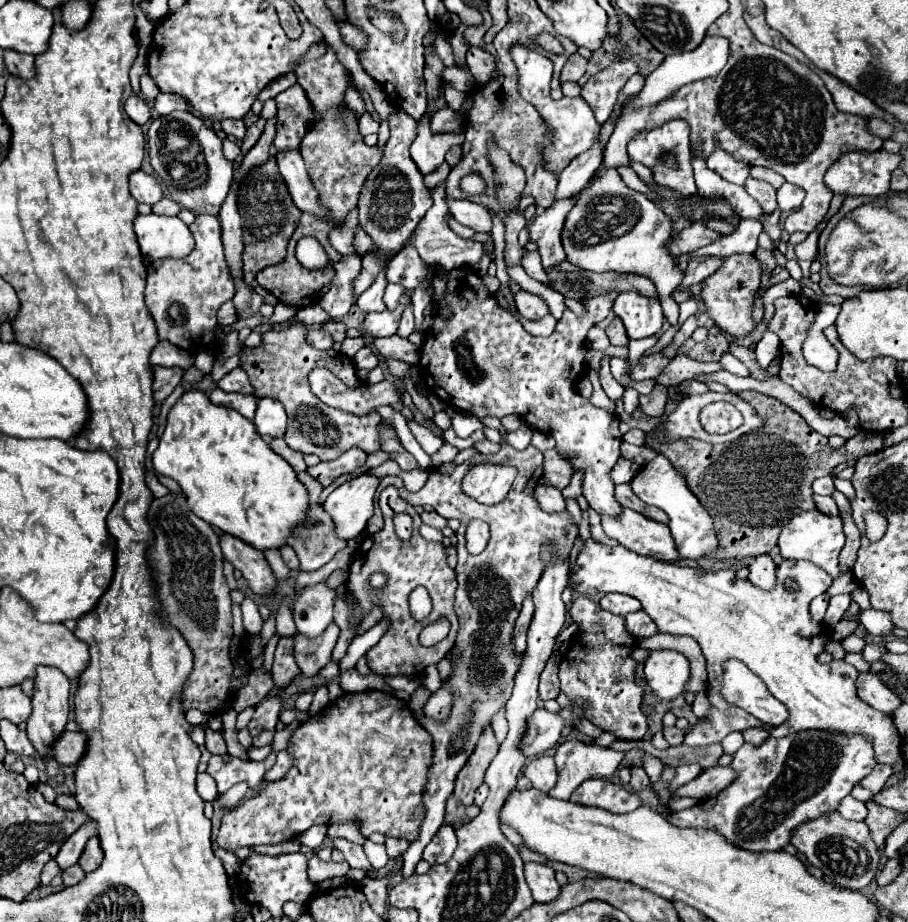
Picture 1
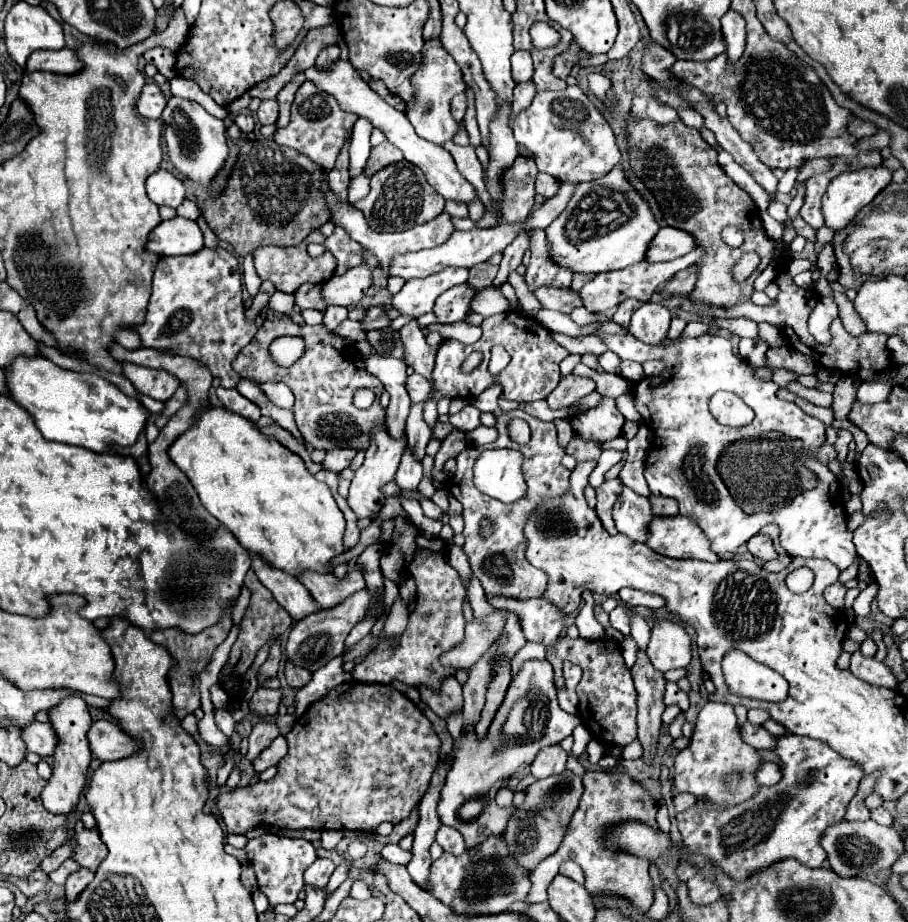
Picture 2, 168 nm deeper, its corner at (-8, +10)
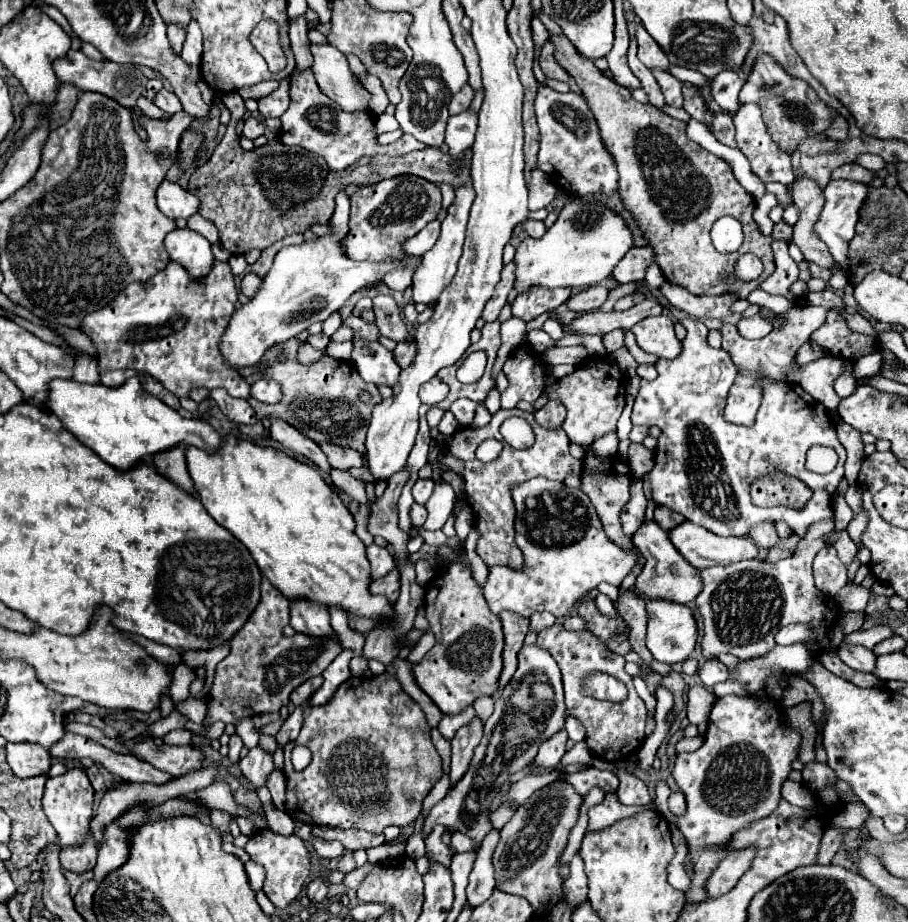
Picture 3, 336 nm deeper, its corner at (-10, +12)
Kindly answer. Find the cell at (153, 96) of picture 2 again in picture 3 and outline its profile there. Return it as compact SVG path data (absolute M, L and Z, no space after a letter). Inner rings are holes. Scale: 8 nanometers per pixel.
M160 89L160 91L156 93L156 97L154 97L154 103L156 103L164 113L170 113L170 115L182 109L178 97L176 97L172 91L168 91L168 89Z

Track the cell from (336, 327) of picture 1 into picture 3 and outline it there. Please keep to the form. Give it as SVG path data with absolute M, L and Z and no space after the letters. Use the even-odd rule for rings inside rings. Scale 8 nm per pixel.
M376 295L374 297L374 313L376 313L376 325L380 333L394 341L410 339L406 323L400 317L400 309L392 295Z

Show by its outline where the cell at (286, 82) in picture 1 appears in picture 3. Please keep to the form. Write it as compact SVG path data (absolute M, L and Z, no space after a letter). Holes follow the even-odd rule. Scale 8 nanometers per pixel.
M312 45L312 55L312 71L318 87L344 111L362 111L372 117L374 111L370 111L370 93L362 89L362 83L358 83L356 75L352 75L346 55L332 45Z

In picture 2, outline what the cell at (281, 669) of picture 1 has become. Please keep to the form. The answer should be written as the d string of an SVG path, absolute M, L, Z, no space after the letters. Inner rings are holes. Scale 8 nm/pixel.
M286 663L284 673L286 673L288 687L292 687L292 689L300 689L300 687L304 687L306 683L310 683L310 679L312 679L312 673L310 673L310 671L300 669L300 667L292 665L292 663Z

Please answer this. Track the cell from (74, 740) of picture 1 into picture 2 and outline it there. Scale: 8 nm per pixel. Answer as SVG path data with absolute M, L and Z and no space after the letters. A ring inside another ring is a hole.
M96 721L88 731L88 739L92 745L92 755L100 761L116 761L132 757L140 751L142 743L122 731L118 725L110 721Z

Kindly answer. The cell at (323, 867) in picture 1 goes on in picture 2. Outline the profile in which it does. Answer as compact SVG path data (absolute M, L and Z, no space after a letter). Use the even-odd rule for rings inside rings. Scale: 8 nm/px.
M316 859L306 871L304 871L304 883L312 885L316 889L326 887L330 875L334 873L336 865L330 859Z

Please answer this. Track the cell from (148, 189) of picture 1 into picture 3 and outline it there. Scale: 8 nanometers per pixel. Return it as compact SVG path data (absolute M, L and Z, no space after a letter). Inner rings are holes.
M164 179L158 185L156 201L158 201L158 209L170 219L176 219L176 217L186 219L198 211L198 199L190 191L182 189L178 183L168 179Z

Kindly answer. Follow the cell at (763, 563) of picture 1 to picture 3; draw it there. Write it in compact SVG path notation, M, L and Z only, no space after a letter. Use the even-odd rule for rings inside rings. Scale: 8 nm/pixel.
M760 523L760 525L752 527L752 529L750 529L750 539L752 539L758 547L764 547L764 549L774 547L776 541L778 541L774 523Z

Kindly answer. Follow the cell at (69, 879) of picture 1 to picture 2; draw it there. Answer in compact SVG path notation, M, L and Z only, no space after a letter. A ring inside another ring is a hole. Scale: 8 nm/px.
M78 869L76 873L72 873L66 881L66 901L76 901L92 879L94 879L94 873L88 869Z

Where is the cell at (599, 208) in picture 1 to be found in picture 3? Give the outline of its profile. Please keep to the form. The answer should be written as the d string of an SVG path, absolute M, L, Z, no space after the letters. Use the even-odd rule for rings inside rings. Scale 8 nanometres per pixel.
M574 199L566 203L556 223L542 239L526 237L516 249L516 291L522 293L530 285L554 287L590 287L610 277L618 261L634 247L634 233L624 217L608 209L602 201Z

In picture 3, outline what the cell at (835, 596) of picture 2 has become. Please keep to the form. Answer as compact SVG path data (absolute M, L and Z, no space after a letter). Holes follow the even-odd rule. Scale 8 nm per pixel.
M826 545L824 549L818 551L814 559L814 579L816 587L828 597L836 597L840 589L848 583L846 567L838 559L836 549L832 545Z

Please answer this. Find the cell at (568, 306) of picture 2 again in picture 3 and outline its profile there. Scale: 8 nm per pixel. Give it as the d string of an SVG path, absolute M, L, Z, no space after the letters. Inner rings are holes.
M594 285L594 287L588 287L588 289L582 289L580 293L572 295L568 301L566 301L566 307L570 307L572 311L578 311L578 313L586 313L586 311L594 311L598 309L608 297L608 287L604 285Z

